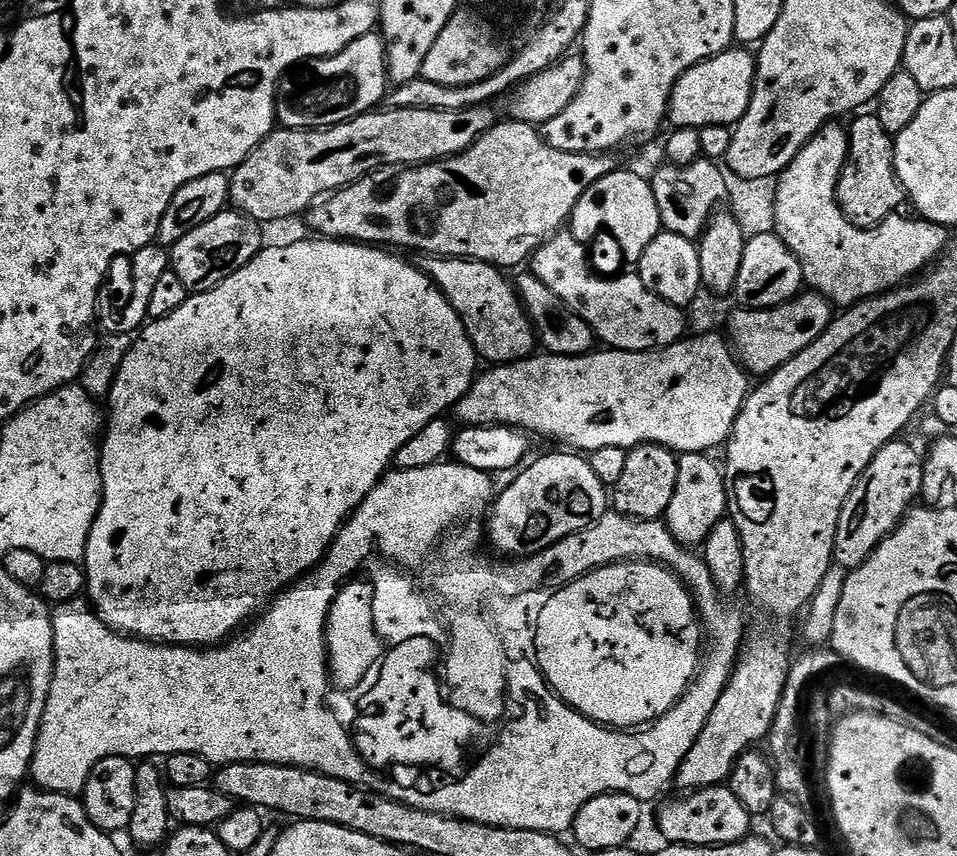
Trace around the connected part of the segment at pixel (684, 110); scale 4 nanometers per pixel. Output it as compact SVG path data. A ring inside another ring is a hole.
M733 46L683 72L672 91L667 119L673 120L676 128L736 125L750 106L752 88L756 84L756 56L748 52L751 51Z

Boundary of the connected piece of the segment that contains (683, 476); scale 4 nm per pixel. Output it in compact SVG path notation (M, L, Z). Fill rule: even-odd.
M685 452L678 459L678 486L674 486L674 498L670 498L666 523L672 537L685 546L703 545L710 530L714 530L714 526L718 526L718 522L725 519L728 511L728 491L724 485L724 472L721 465L719 468L710 457L711 455L702 452Z

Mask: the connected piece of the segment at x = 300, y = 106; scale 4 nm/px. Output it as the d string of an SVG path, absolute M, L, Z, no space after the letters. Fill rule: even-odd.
M369 34L338 54L309 60L284 73L276 90L276 119L284 128L323 130L373 111L390 91L384 38Z

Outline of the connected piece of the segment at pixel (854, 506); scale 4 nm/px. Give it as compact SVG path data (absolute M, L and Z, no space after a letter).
M904 438L884 444L882 450L874 454L870 466L866 466L858 478L854 490L850 490L838 518L834 560L839 567L851 570L862 566L862 562L866 562L877 546L902 523L923 490L924 462L925 457L916 453Z

